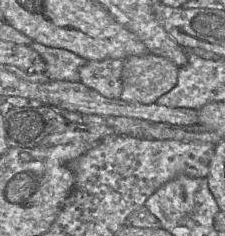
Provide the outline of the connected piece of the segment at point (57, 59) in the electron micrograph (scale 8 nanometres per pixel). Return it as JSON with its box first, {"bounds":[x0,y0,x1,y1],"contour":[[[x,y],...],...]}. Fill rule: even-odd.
{"bounds":[31,41,88,82],"contour":[[[33,41],[31,47],[43,58],[50,80],[80,82],[79,68],[88,60],[66,49],[53,48]]]}

